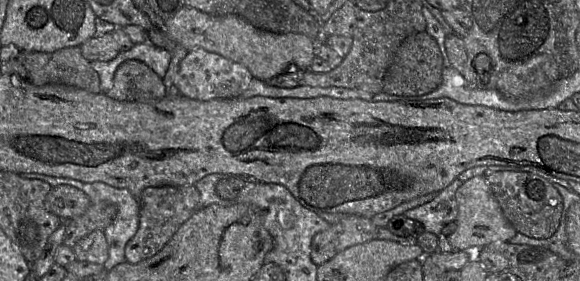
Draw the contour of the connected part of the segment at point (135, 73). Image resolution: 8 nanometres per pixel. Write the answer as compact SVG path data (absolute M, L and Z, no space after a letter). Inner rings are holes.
M126 60L116 70L112 88L106 94L119 101L156 101L166 96L163 78L139 60Z

